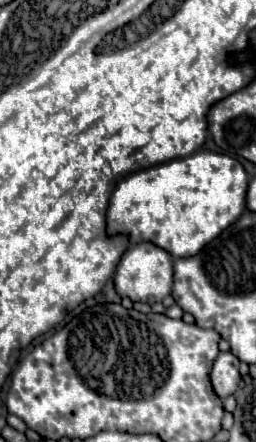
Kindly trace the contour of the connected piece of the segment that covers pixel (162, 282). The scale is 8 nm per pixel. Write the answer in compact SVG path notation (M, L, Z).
M138 243L128 247L118 263L114 287L120 297L128 297L130 301L142 301L148 305L160 303L166 295L170 295L172 289L172 257L152 243Z

